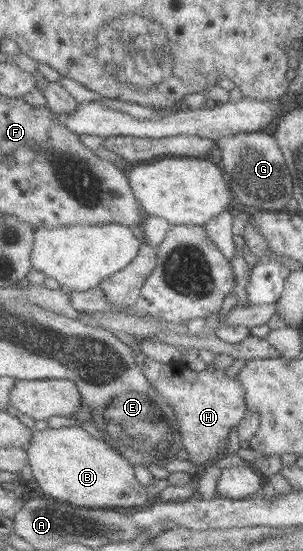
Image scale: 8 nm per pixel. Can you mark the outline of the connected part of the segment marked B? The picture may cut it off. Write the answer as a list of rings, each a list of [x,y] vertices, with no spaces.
[[[65,426],[34,431],[31,444],[27,447],[27,461],[31,466],[32,483],[46,496],[60,501],[74,504],[78,507],[91,507],[94,509],[108,509],[121,507],[142,508],[151,503],[150,494],[146,486],[135,478],[134,465],[116,448],[111,448],[106,440],[94,438],[81,426]]]

